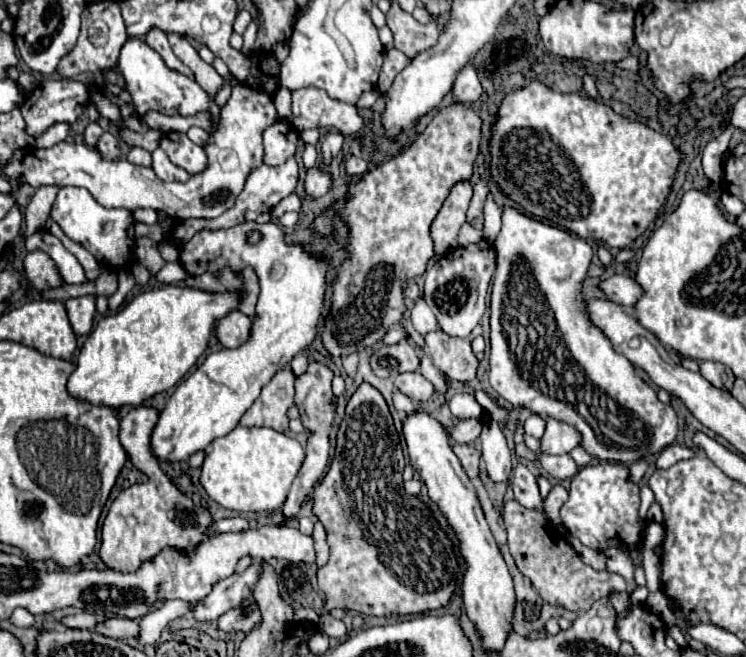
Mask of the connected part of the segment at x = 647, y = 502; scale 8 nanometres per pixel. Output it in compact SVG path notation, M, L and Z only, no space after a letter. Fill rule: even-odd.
M643 485L641 487L641 509L639 509L639 515L647 515L647 509L651 507L651 503L655 503L655 497L653 497L653 491L647 487L647 485Z

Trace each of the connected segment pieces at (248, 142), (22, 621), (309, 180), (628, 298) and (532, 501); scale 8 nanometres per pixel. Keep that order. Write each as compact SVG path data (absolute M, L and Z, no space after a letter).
M235 85L229 101L221 109L219 129L211 133L205 145L209 157L207 169L199 175L193 175L187 183L165 183L155 175L151 167L133 165L123 159L115 161L103 159L95 147L67 141L57 143L51 149L15 151L11 163L3 167L3 173L11 179L19 179L33 187L41 185L85 187L103 207L125 207L129 211L149 207L155 211L165 211L175 221L213 219L235 205L235 199L243 191L249 173L263 165L261 135L275 121L277 111L269 95L263 95L261 91L255 91L247 85Z
M21 607L16 608L15 611L13 611L13 615L11 615L11 623L13 623L15 627L31 627L34 622L34 616Z
M313 167L307 169L305 177L305 191L309 197L323 197L333 185L333 175L325 167Z
M613 275L607 281L601 281L599 285L613 303L619 303L623 307L633 307L645 293L643 287L635 281L635 277L625 275Z
M517 465L513 471L513 483L511 489L515 493L515 499L529 509L539 509L543 511L543 501L539 495L539 487L535 477L531 475L531 471L525 465Z

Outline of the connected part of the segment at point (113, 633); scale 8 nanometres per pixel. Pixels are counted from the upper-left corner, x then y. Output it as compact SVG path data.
M127 617L107 619L103 625L97 625L97 631L103 633L105 637L115 637L115 639L135 639L141 633L139 621Z

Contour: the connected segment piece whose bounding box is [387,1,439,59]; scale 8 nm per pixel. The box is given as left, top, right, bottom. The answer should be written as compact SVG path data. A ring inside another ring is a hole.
M391 1L391 9L387 13L387 27L393 31L395 47L403 51L409 59L415 59L419 53L431 49L439 41L439 27L435 23L419 23L409 13L401 11L401 7Z

